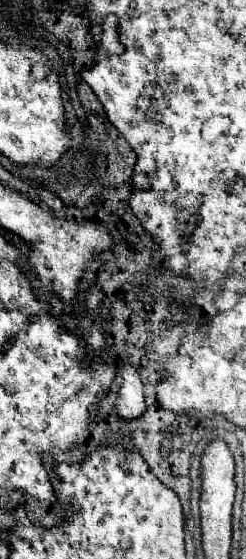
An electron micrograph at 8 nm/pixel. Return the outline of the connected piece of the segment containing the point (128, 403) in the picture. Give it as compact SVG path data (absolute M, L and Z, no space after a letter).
M126 365L126 371L122 373L122 377L124 377L124 383L122 383L120 391L118 391L116 409L118 409L120 417L136 419L146 411L142 381L140 381L140 375L136 373L136 369L130 367L130 365Z

